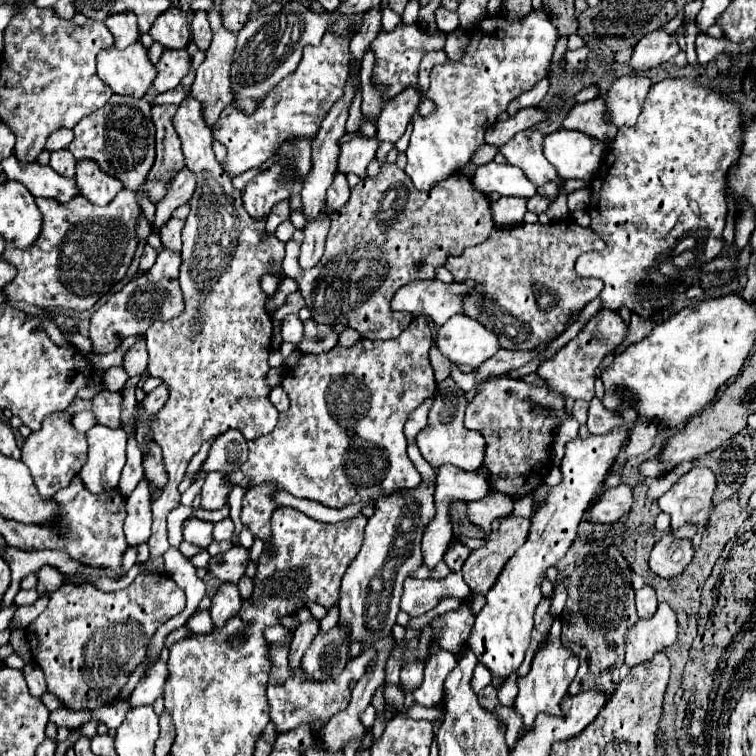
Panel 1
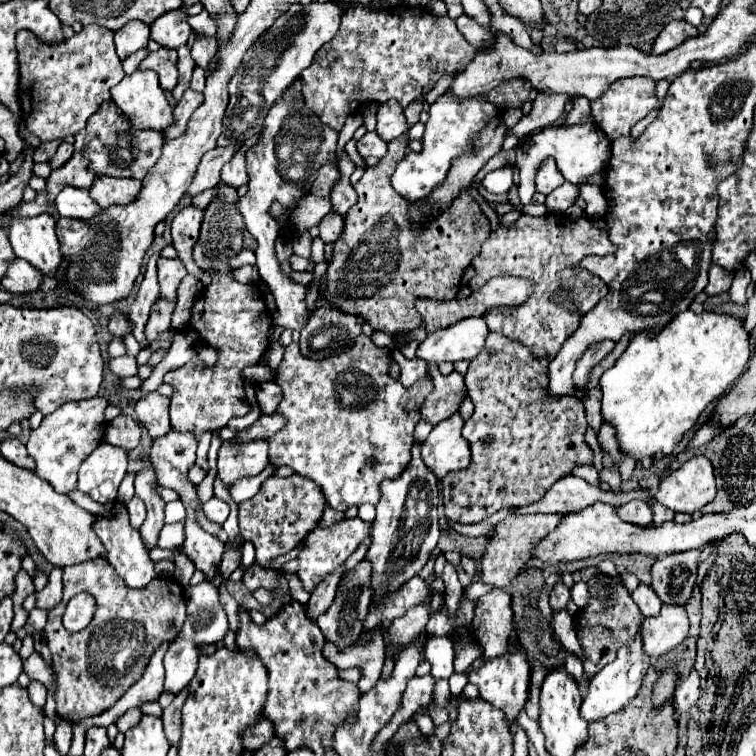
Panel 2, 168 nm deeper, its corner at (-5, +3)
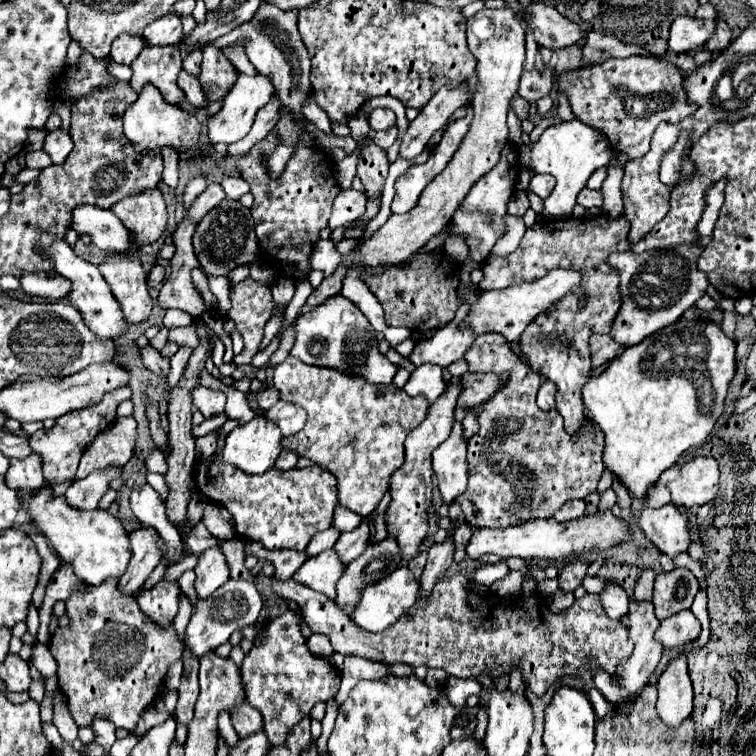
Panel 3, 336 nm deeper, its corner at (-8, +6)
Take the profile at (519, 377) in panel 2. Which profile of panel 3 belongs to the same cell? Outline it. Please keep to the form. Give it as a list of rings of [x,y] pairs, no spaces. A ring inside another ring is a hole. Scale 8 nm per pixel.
[[[499,332],[477,336],[471,350],[465,354],[469,372],[477,374],[507,374],[507,382],[481,404],[477,422],[479,432],[471,436],[467,462],[467,490],[455,498],[463,508],[465,522],[481,528],[503,528],[531,518],[551,518],[571,498],[587,498],[597,488],[605,470],[603,440],[595,436],[595,428],[583,420],[583,432],[571,436],[563,428],[563,418],[557,410],[543,412],[535,404],[541,376],[519,354],[511,350],[507,338]]]

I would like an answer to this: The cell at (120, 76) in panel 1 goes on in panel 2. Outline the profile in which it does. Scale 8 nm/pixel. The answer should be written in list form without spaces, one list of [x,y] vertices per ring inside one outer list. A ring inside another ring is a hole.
[[[136,71],[134,75],[124,77],[116,87],[112,87],[112,99],[120,107],[122,115],[130,121],[132,127],[138,127],[144,131],[152,129],[158,133],[166,133],[166,129],[176,123],[172,115],[172,105],[168,103],[162,87],[158,85],[154,71]]]

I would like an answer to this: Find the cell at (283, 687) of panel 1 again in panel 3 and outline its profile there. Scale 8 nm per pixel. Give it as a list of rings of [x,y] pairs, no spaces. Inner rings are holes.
[[[287,610],[271,618],[259,632],[253,648],[245,654],[241,666],[247,702],[263,714],[263,732],[273,746],[283,746],[291,728],[309,716],[311,708],[337,694],[341,678],[329,660],[309,652],[307,640],[301,634],[301,620],[297,610]]]

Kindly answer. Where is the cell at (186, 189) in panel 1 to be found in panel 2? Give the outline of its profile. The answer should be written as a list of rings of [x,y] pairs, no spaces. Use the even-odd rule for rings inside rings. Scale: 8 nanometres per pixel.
[[[240,143],[228,145],[228,147],[216,147],[208,151],[208,155],[204,155],[204,159],[200,161],[200,167],[196,171],[192,185],[188,187],[188,193],[198,195],[210,187],[216,187],[220,181],[220,169],[234,157],[238,149],[240,149]]]

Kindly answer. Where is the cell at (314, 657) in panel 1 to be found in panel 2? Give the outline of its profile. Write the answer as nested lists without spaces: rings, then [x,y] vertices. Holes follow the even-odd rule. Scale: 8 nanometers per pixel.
[[[360,561],[340,581],[338,593],[336,593],[332,605],[328,607],[328,611],[324,615],[320,615],[320,619],[316,619],[324,637],[334,641],[338,647],[348,647],[352,643],[352,639],[356,639],[356,635],[362,631],[362,621],[364,621],[364,615],[372,601],[372,595],[374,595],[370,579],[372,579],[372,565],[368,561]]]

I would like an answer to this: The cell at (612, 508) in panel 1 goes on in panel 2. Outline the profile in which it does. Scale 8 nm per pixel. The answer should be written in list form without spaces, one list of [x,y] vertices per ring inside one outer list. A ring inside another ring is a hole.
[[[630,501],[626,505],[620,505],[618,515],[626,523],[638,527],[652,527],[652,509],[644,501]]]

